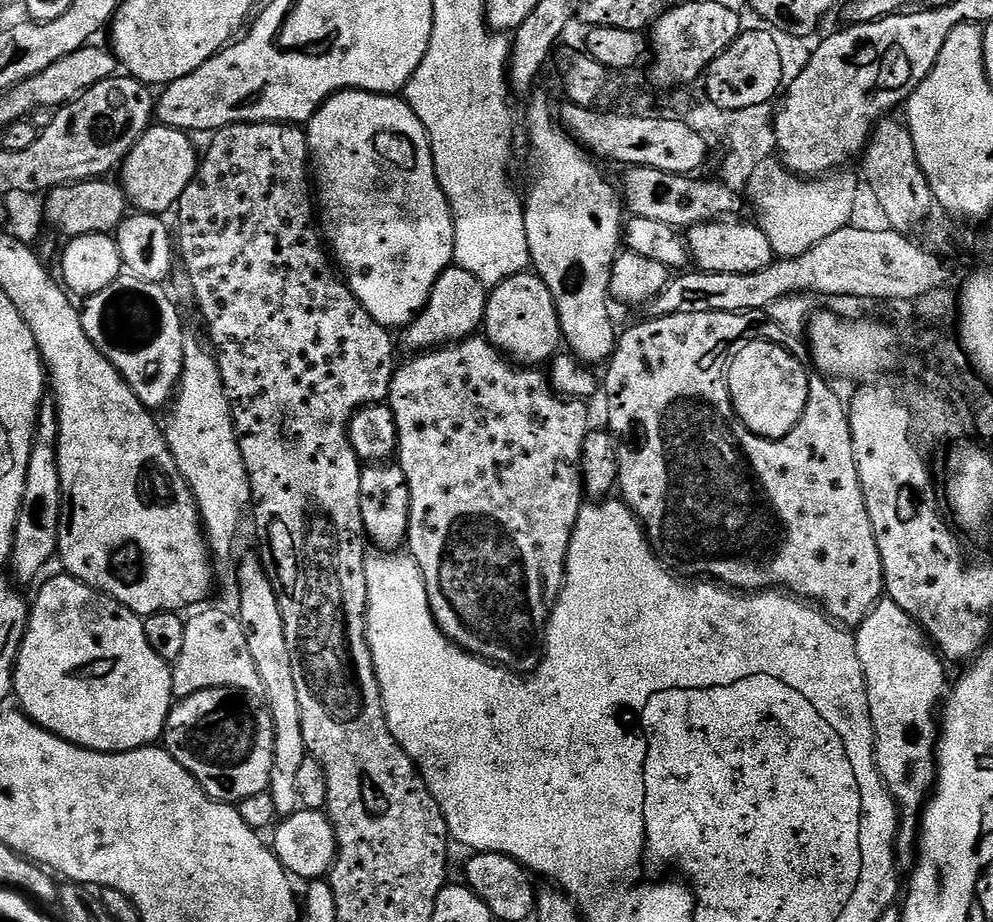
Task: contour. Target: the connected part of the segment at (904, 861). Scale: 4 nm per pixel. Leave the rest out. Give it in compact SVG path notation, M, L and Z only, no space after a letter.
M881 599L876 609L855 629L856 649L868 687L870 718L876 739L876 769L888 787L896 804L898 827L896 829L896 858L901 869L913 867L918 851L918 833L926 801L934 788L936 774L936 745L938 743L938 705L945 699L950 676L944 673L945 661L928 639L923 628L912 619L902 606L892 600Z

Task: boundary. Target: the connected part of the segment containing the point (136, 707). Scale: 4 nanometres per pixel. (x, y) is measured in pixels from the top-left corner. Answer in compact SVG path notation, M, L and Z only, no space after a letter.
M67 574L59 575L50 577L48 581L45 579L39 585L41 588L36 601L33 599L30 604L28 629L24 632L24 641L20 643L20 653L16 655L16 671L12 673L12 687L15 699L20 699L19 707L35 724L80 748L89 748L95 752L129 752L135 748L155 745L164 735L164 727L174 703L172 669L169 661L158 658L158 654L154 654L154 649L150 647L150 642L146 642L146 630L141 616L122 606L107 592L100 592L96 588L86 586L81 580L75 580Z

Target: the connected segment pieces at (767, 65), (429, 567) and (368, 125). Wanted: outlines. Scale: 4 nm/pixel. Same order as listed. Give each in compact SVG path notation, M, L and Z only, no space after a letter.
M741 31L735 42L708 67L702 85L708 91L707 103L727 114L746 107L771 105L777 99L784 80L784 56L780 44L768 32Z
M477 334L457 344L446 344L413 355L399 365L392 374L392 385L386 401L396 416L398 426L398 463L406 474L410 486L410 514L408 515L408 539L406 548L416 559L422 578L426 582L426 594L436 625L446 638L473 656L506 668L517 674L535 672L544 658L544 633L552 608L564 589L564 571L568 568L570 538L576 519L585 503L584 481L580 478L582 442L590 431L588 407L585 401L560 395L552 388L552 382L543 371L532 366L513 364L505 358L483 335Z
M345 90L313 114L306 131L323 239L366 314L383 328L403 329L424 309L440 275L454 264L454 218L436 177L426 130L402 98Z

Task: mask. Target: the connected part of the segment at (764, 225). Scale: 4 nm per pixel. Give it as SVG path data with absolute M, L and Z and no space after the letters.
M771 158L762 162L751 175L746 196L752 199L752 204L756 207L757 218L755 219L760 229L766 234L773 253L780 258L794 258L806 254L822 238L851 225L857 185L857 178L852 177L848 170L837 170L831 174L805 178L785 168L779 159Z

